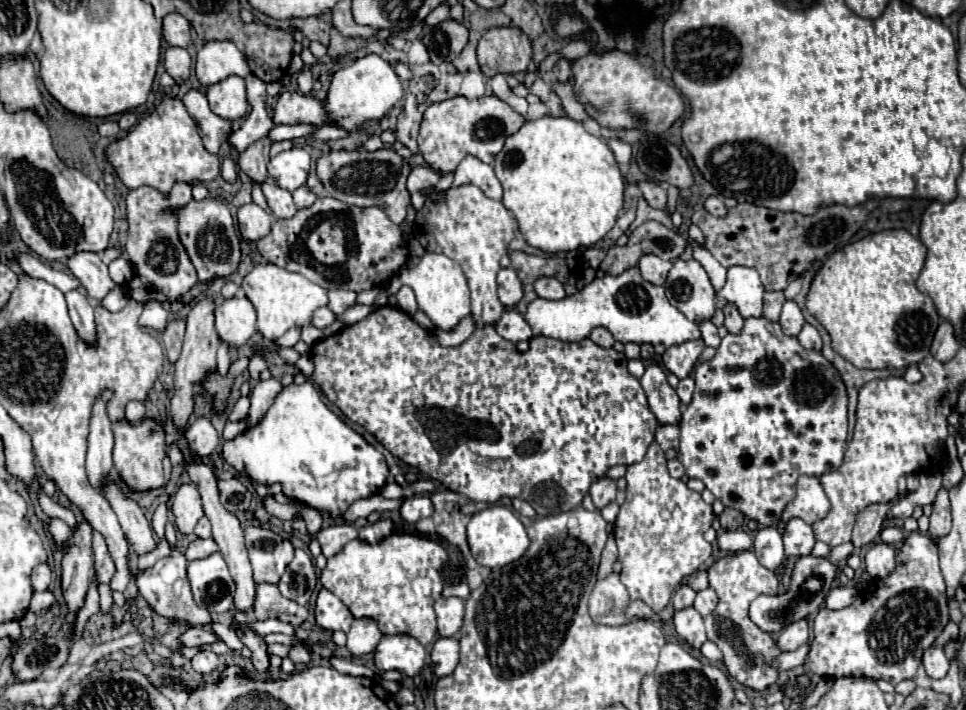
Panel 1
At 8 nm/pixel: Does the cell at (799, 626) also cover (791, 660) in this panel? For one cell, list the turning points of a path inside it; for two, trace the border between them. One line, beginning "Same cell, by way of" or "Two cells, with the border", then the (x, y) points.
Two cells, with the border (781, 652), (796, 651), (796, 649), (799, 649), (802, 645), (809, 643)

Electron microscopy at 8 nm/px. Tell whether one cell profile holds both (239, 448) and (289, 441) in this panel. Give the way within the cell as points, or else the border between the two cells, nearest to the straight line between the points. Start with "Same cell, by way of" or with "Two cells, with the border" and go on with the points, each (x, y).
Same cell, by way of (259, 452)

